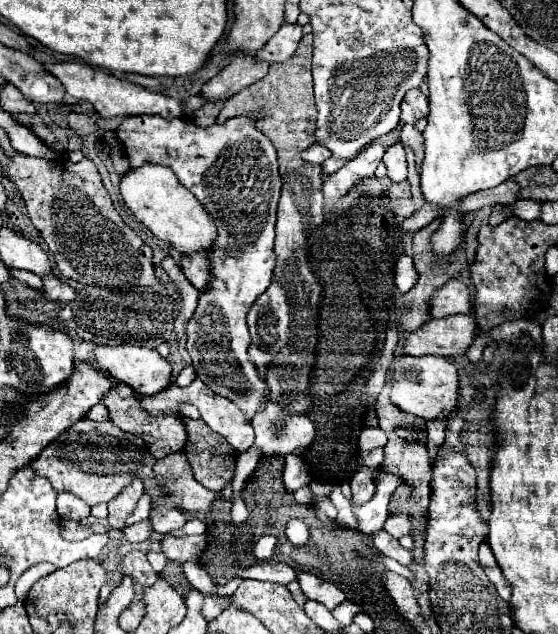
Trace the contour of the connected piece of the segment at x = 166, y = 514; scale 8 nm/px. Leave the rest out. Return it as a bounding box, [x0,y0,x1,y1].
[149,509,185,533]

